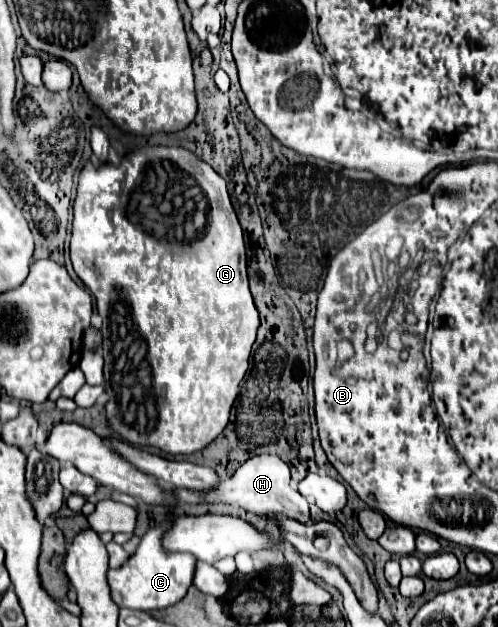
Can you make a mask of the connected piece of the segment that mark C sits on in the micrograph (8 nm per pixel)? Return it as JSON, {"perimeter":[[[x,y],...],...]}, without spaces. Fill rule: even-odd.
{"perimeter":[[[158,523],[152,529],[148,529],[142,535],[142,541],[134,555],[120,567],[108,571],[108,585],[112,601],[118,607],[138,609],[138,611],[154,611],[170,607],[172,603],[178,603],[188,587],[192,585],[192,575],[196,569],[196,557],[188,553],[172,553],[164,551],[162,535],[168,529],[168,523]]]}

